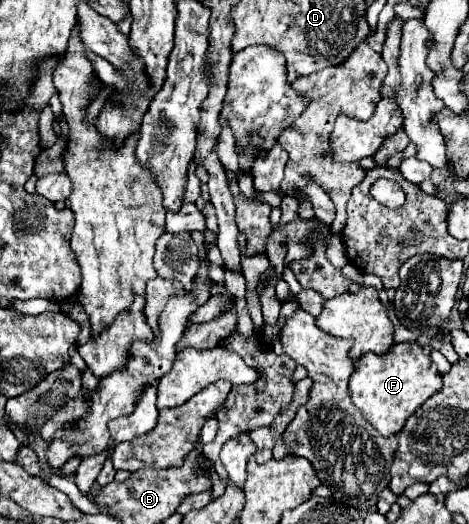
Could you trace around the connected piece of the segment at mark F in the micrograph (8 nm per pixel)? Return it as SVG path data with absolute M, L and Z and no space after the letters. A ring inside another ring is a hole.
M418 343L392 345L386 355L366 353L356 361L356 369L350 377L352 403L362 411L364 419L384 437L394 435L406 423L406 419L438 389L442 387L442 375L428 355L422 353Z

